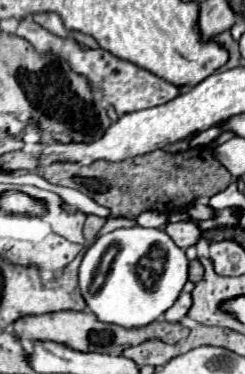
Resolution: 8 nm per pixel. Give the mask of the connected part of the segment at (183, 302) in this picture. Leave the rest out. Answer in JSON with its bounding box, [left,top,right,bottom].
[165,293,191,321]

